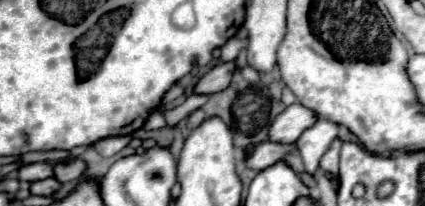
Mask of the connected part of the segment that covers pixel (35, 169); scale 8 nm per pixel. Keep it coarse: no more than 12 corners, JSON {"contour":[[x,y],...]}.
{"contour":[[50,163],[24,165],[18,171],[20,181],[40,181],[54,177]]}

